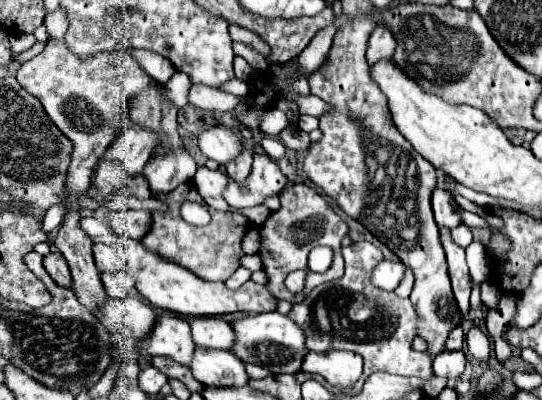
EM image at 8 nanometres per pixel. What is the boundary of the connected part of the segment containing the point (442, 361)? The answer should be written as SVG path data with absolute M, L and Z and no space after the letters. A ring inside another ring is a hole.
M441 351L441 355L435 355L433 359L433 373L437 377L457 379L463 373L465 363L463 351Z

